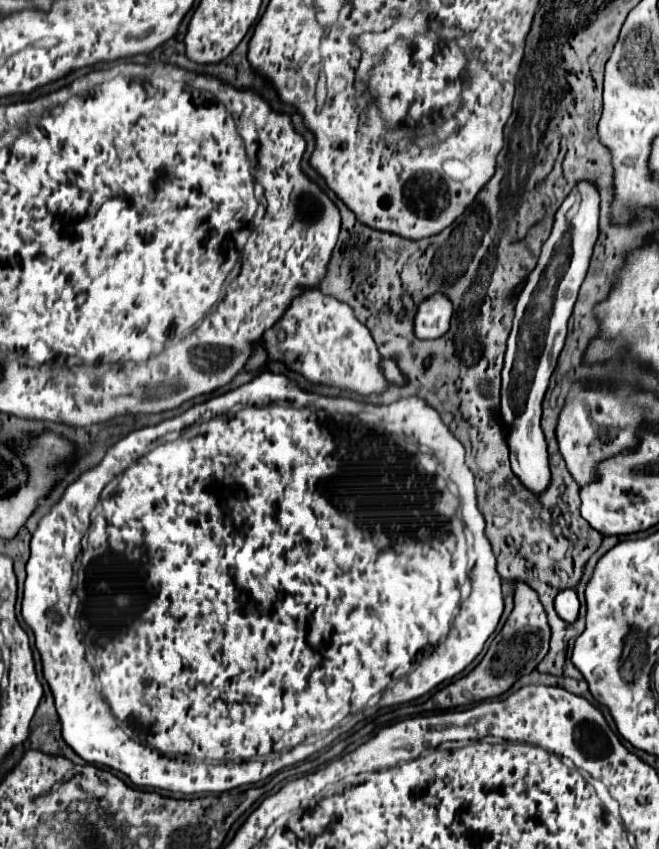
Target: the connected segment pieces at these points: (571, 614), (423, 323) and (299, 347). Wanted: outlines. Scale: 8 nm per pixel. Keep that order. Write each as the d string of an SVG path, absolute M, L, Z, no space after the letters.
M566 588L566 590L560 590L556 600L556 612L562 620L566 622L574 622L578 618L578 608L580 608L580 602L578 602L578 596L572 588Z
M436 292L428 298L424 298L418 306L418 312L414 316L414 334L420 340L434 340L446 334L450 330L450 318L452 318L452 302L446 298L446 294Z
M308 290L306 294L294 298L288 312L264 334L264 344L270 352L270 358L284 360L294 372L300 372L304 378L318 382L318 384L332 384L338 388L346 388L358 394L372 394L382 392L388 382L378 368L380 354L376 350L376 342L370 336L370 330L356 320L352 308L332 296L324 296L320 290Z

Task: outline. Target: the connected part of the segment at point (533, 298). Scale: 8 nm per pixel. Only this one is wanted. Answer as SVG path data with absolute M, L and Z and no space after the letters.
M580 182L556 212L550 238L542 246L540 260L516 300L514 326L508 336L508 350L502 370L502 404L500 418L506 426L506 442L510 448L512 472L532 492L542 492L550 482L548 450L540 428L542 400L550 376L556 368L558 354L564 346L566 324L572 314L578 288L586 276L594 242L598 238L598 206L596 186Z

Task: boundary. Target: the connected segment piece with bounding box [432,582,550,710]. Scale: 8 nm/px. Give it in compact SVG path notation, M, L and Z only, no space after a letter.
M518 582L514 594L514 610L506 620L504 628L500 630L500 634L492 640L482 662L468 676L462 676L452 684L448 684L446 688L438 690L432 696L436 708L448 710L456 706L468 706L472 702L504 694L520 676L530 674L540 664L540 660L548 652L548 640L550 640L550 626L546 620L546 612L538 600L538 594L534 594L534 590L528 584Z

